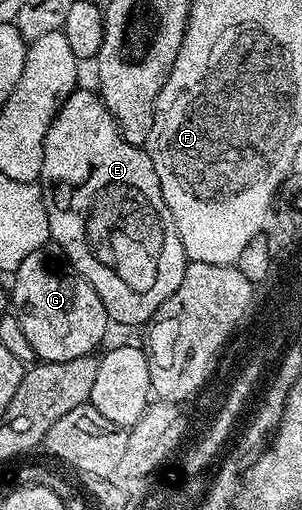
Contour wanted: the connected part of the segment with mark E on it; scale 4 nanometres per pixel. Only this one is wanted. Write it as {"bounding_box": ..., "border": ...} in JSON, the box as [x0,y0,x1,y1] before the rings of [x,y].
{"bounding_box":[38,88,190,327],"border":[[[77,88],[73,90],[72,95],[65,100],[62,108],[57,112],[50,132],[46,132],[42,172],[38,182],[44,191],[46,216],[50,220],[50,232],[52,233],[51,241],[60,245],[59,253],[63,255],[68,265],[88,281],[90,288],[94,288],[94,292],[98,292],[98,300],[102,300],[109,319],[113,323],[121,322],[124,326],[141,325],[143,327],[151,322],[154,312],[158,312],[161,304],[170,296],[174,296],[174,288],[178,288],[178,284],[182,284],[182,276],[186,272],[190,259],[184,254],[184,245],[178,236],[174,220],[170,216],[170,208],[166,208],[166,200],[162,196],[162,188],[158,184],[158,172],[154,172],[154,160],[150,160],[147,149],[130,144],[125,140],[114,116],[106,108],[106,104],[100,99],[99,93],[95,89]]]}

